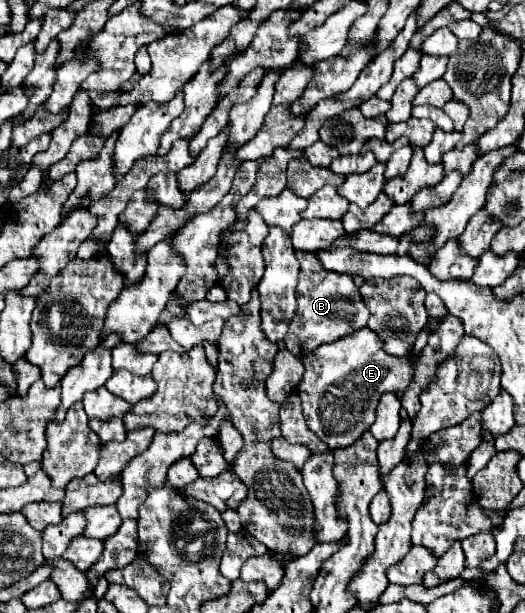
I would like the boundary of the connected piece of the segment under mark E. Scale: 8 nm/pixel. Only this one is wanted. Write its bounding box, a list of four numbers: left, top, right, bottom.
[297,328,415,450]

